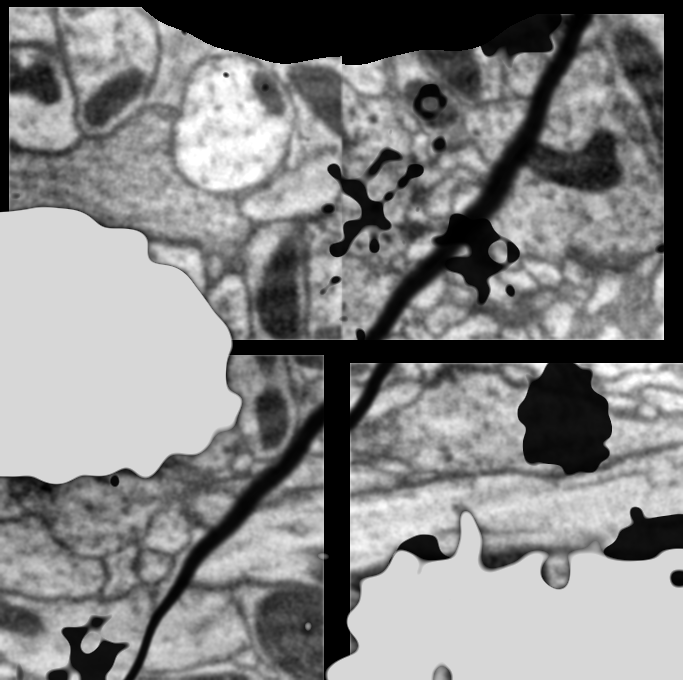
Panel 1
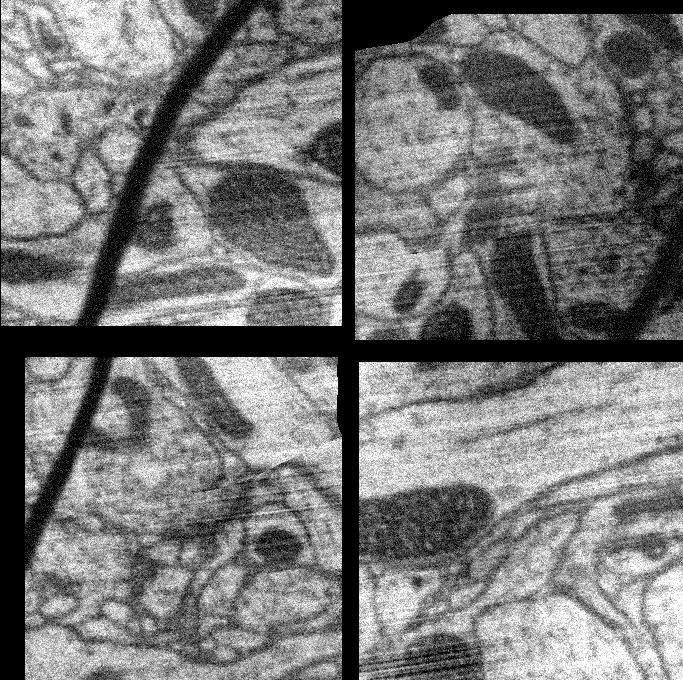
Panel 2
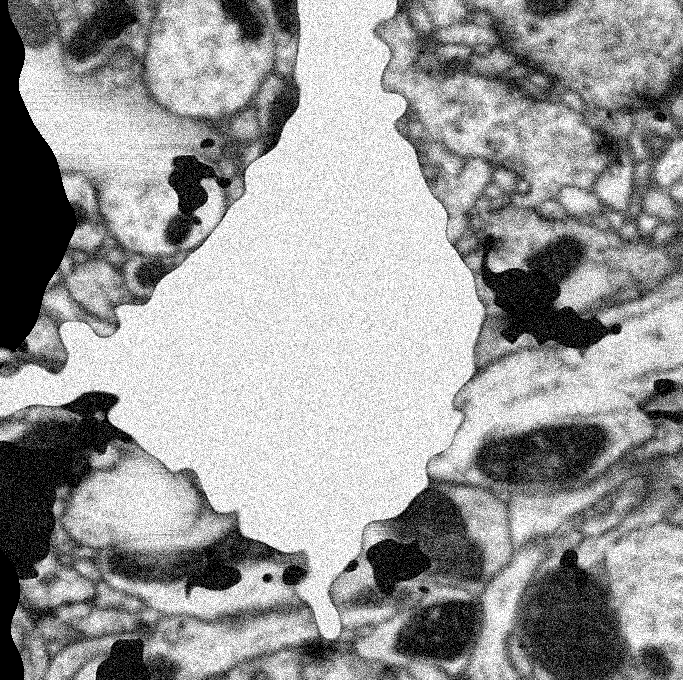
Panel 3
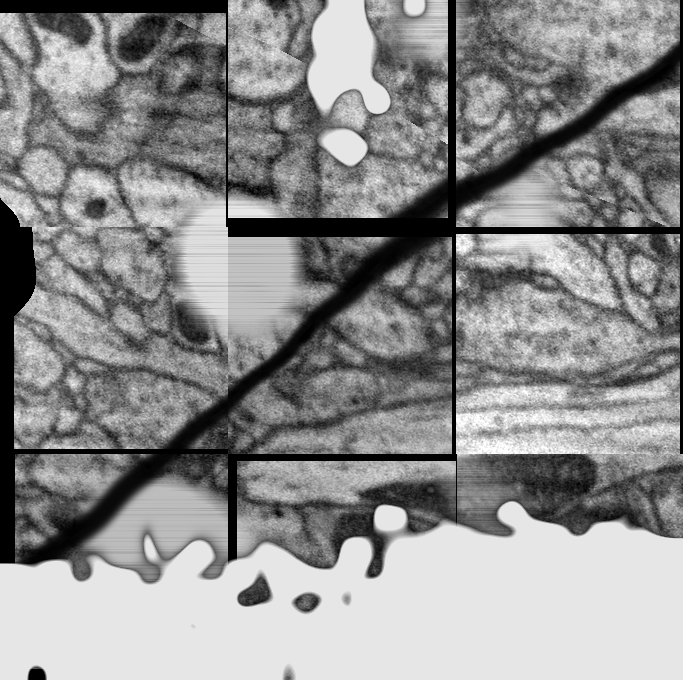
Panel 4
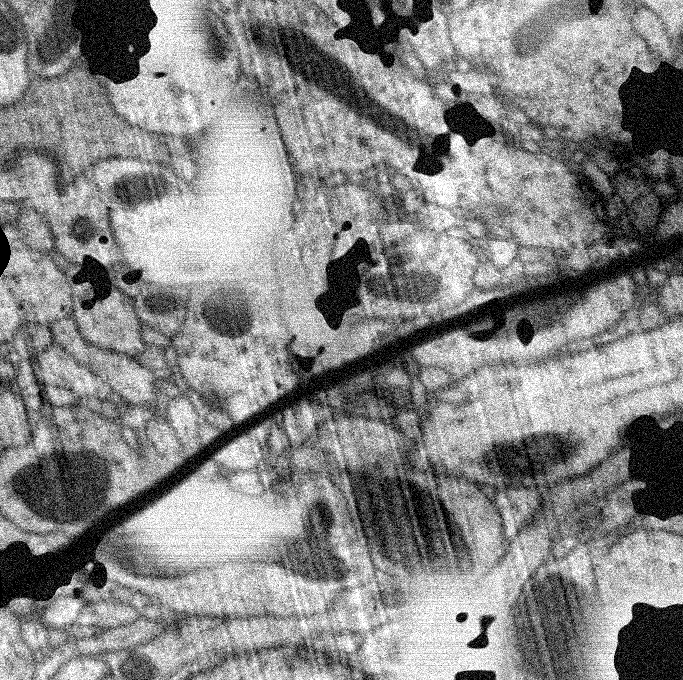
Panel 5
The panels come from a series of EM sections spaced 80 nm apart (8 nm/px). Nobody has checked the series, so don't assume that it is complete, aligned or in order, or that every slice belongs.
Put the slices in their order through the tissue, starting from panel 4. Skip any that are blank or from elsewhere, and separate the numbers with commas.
4, 1, 2, 3, 5

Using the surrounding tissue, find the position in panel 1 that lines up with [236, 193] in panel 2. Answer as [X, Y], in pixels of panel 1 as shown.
[283, 604]

